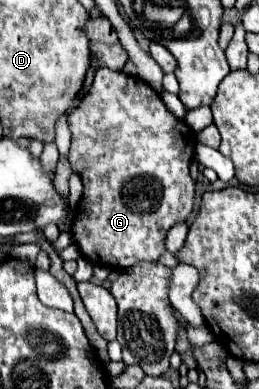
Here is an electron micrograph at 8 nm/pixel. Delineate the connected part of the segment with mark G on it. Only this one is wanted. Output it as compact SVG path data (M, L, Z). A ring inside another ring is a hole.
M106 67L96 71L94 83L82 107L68 113L68 123L72 131L68 159L72 171L80 175L84 185L70 235L82 257L86 257L92 265L112 269L128 269L138 261L156 261L164 253L164 237L168 229L180 221L186 221L192 213L194 181L188 167L196 147L194 131L164 107L160 95L152 91L148 83Z

